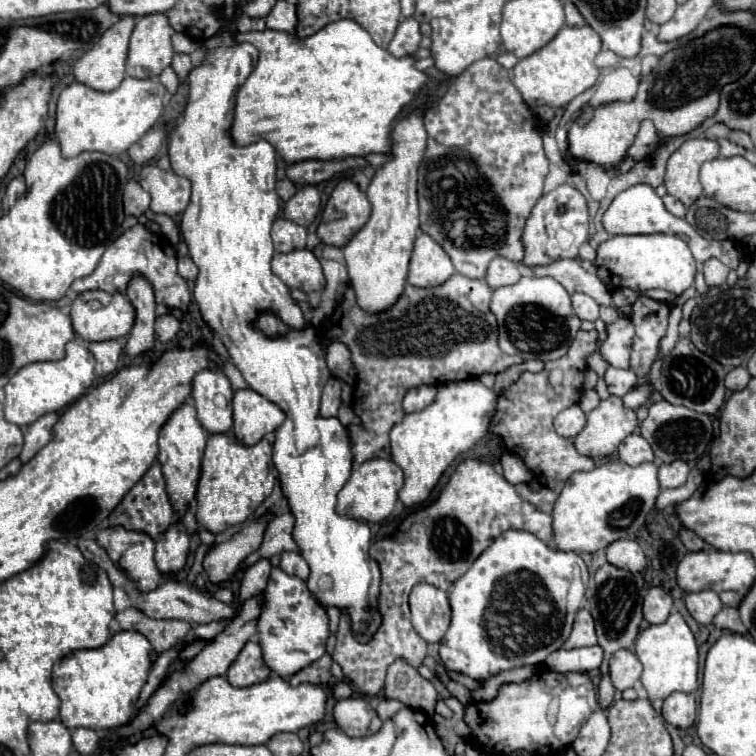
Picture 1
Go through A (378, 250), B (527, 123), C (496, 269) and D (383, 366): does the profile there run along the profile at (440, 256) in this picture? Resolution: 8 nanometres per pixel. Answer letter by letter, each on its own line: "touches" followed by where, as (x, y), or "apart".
A: touches (413, 247)
B: touches (444, 251)
C: apart
D: touches (433, 286)

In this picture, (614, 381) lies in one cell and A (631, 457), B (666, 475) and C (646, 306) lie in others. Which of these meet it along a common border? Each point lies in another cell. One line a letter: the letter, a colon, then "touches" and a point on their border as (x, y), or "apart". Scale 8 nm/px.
A: apart
B: apart
C: touches (636, 375)

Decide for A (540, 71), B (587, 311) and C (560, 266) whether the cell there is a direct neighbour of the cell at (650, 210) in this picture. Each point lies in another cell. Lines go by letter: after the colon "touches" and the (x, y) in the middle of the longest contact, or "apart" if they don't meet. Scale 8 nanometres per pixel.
A: apart
B: apart
C: apart

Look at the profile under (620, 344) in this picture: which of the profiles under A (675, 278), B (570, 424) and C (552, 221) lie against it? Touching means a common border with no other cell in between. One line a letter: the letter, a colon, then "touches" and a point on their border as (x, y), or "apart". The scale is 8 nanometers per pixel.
A: apart
B: apart
C: apart

